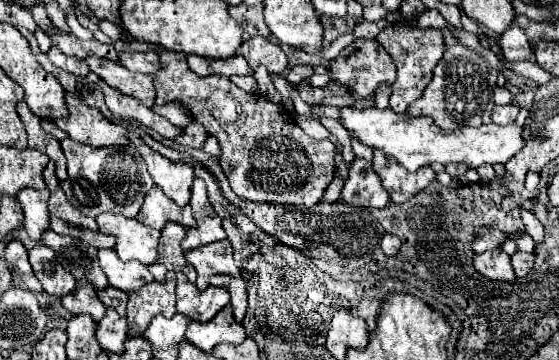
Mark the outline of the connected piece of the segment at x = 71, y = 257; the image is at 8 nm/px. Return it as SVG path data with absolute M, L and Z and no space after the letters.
M45 230L41 242L55 252L61 266L69 270L77 280L93 284L95 290L109 288L107 276L97 264L97 248L87 246L77 238L55 234L53 230Z

